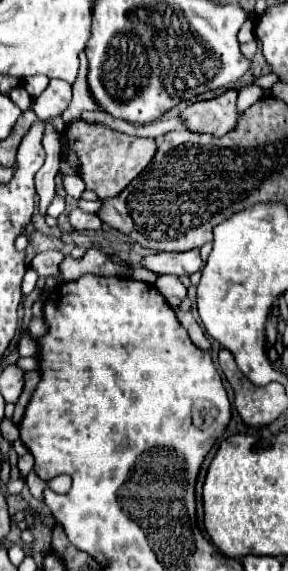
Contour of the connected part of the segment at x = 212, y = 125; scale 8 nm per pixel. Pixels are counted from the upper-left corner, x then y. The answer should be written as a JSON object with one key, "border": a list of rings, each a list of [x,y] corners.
{"border":[[[230,88],[216,98],[190,104],[182,114],[184,124],[190,130],[224,136],[236,124],[236,94],[238,92]]]}

